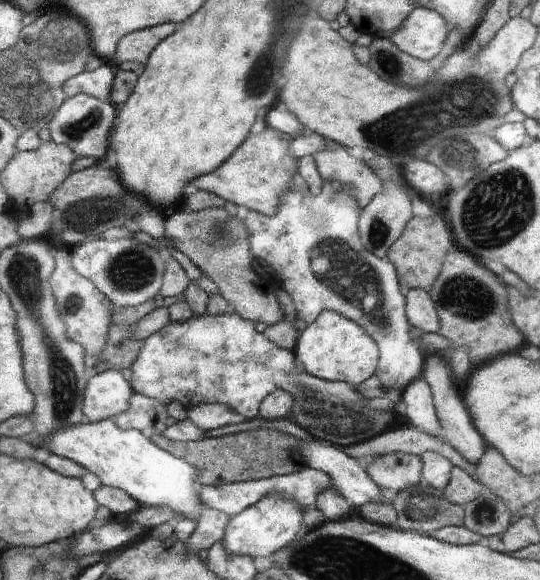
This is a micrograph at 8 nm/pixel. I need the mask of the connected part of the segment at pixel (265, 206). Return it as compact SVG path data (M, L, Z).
M267 129L264 133L248 136L244 145L240 145L218 171L200 175L200 179L194 179L192 185L196 189L204 189L262 215L274 215L276 208L279 207L280 194L288 188L296 189L292 179L296 179L297 172L297 159L288 153L288 134L277 134L278 131Z

